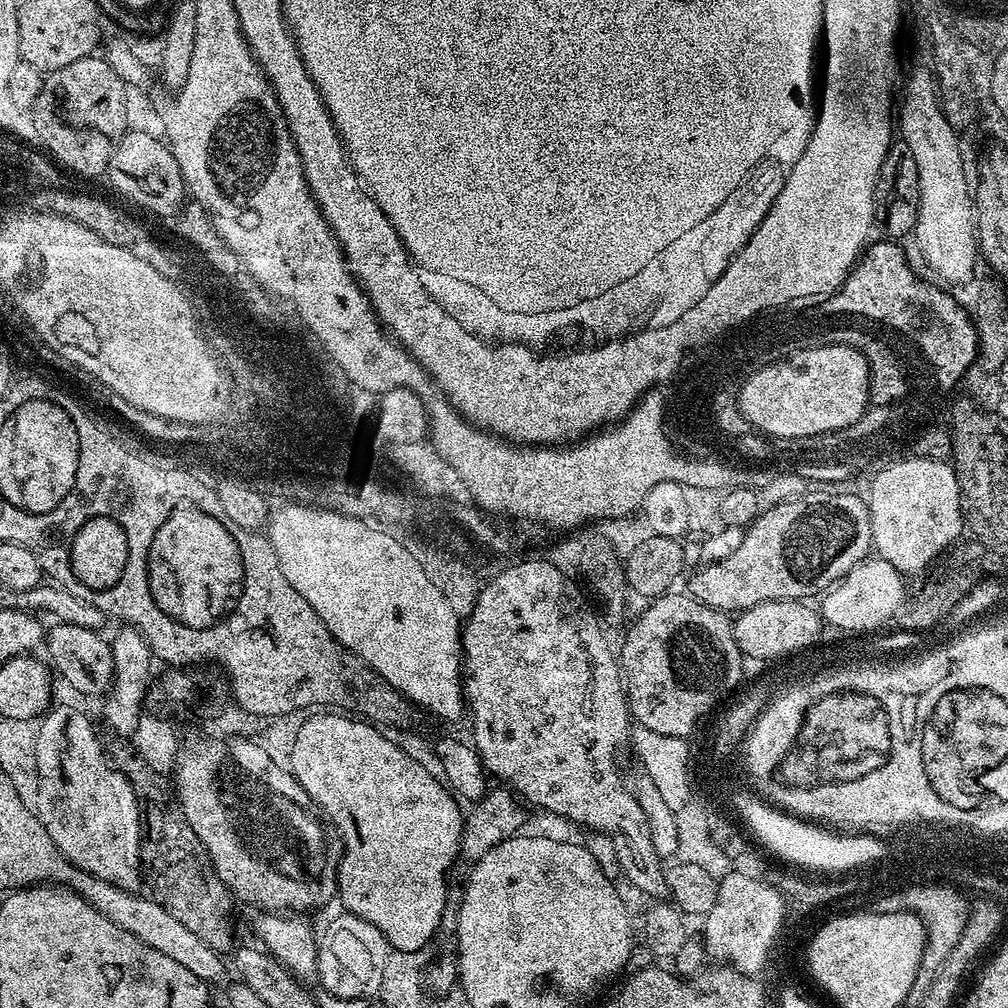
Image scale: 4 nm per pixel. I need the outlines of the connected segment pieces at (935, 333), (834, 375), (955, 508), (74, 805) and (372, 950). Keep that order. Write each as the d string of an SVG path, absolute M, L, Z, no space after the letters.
M880 238L877 244L872 242L865 247L862 255L866 262L862 262L860 282L850 282L848 294L842 298L842 308L848 306L856 312L870 310L880 316L880 320L896 324L896 328L908 328L908 332L924 344L924 352L932 356L932 364L944 368L940 380L944 380L944 384L954 384L960 372L976 360L980 347L980 342L973 340L971 324L965 319L969 313L952 292L943 292L940 289L943 287L931 279L923 280L908 265L908 256L900 247L897 241L887 238Z
M823 346L797 351L794 362L762 365L739 385L738 412L745 416L765 437L777 440L802 438L800 432L838 430L839 424L854 422L856 412L864 404L864 360L855 356L854 350L826 350Z
M896 464L896 468L888 468L888 472L876 480L876 488L872 488L868 512L871 514L872 544L877 557L890 562L904 576L924 571L959 539L957 537L964 530L964 511L957 504L955 481L946 468L935 464Z
M55 705L54 707L51 707L40 720L40 735L36 742L38 794L34 805L34 812L43 826L46 827L46 832L50 838L53 838L54 844L58 846L60 852L63 853L72 864L78 866L80 869L86 870L88 873L94 874L98 878L107 880L112 885L118 885L119 888L136 892L139 891L144 884L143 860L141 858L141 846L143 844L142 806L137 796L134 794L133 787L130 786L129 780L111 764L103 741L101 740L100 742L100 738L91 720L82 712L84 711L77 710L71 705Z
M339 914L328 924L324 936L319 937L316 949L316 972L323 991L347 1000L366 1000L375 997L382 986L386 962L390 957L387 938L357 916Z

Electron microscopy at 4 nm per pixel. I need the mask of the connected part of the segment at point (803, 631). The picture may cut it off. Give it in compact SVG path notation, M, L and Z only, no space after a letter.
M771 600L750 606L733 619L732 629L740 652L750 659L767 662L792 656L795 652L808 652L812 643L820 639L822 617L811 603L802 600Z

